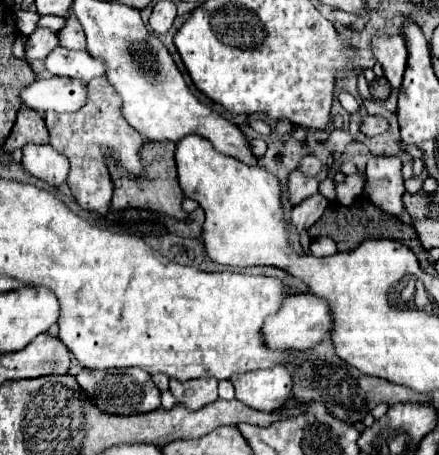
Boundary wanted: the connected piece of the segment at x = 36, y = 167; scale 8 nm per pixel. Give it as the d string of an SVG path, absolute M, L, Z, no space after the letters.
M29 143L23 149L23 167L43 179L45 183L59 187L61 183L65 183L67 173L69 173L69 161L65 155L57 153L49 143L45 145L35 145Z

